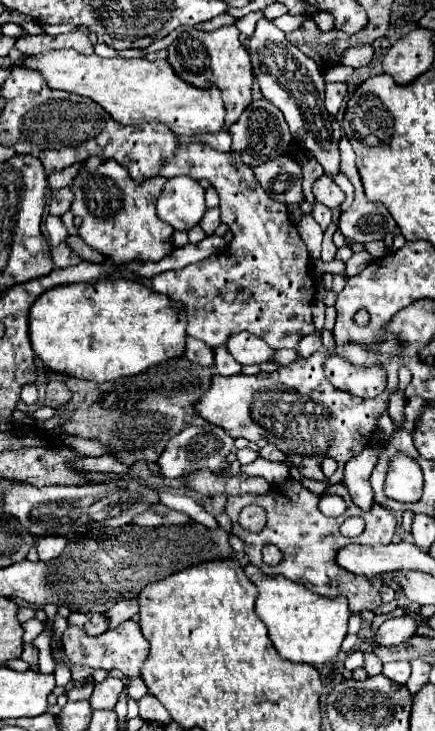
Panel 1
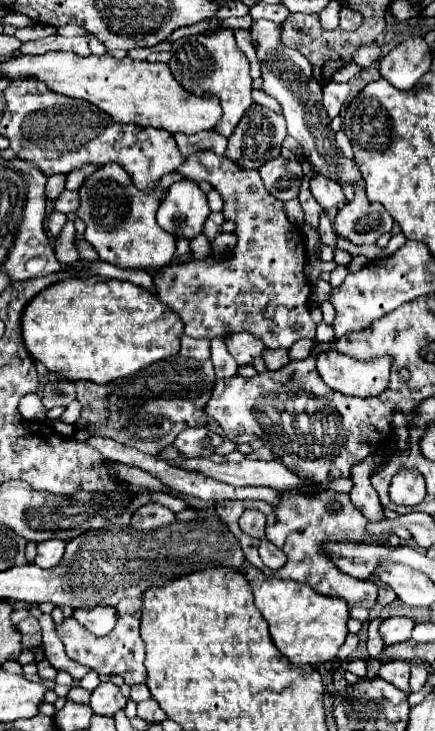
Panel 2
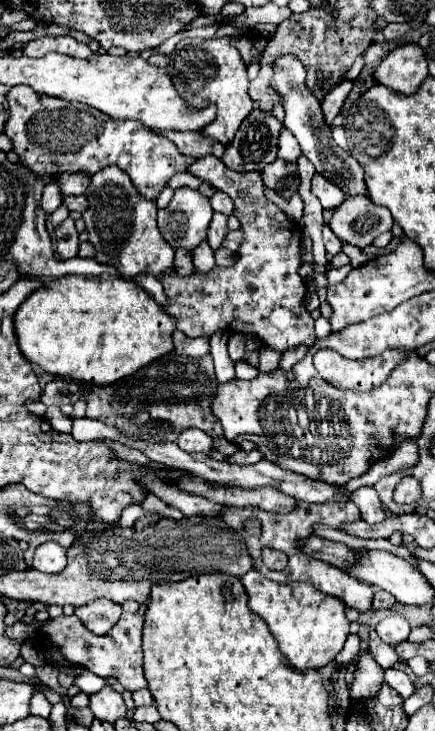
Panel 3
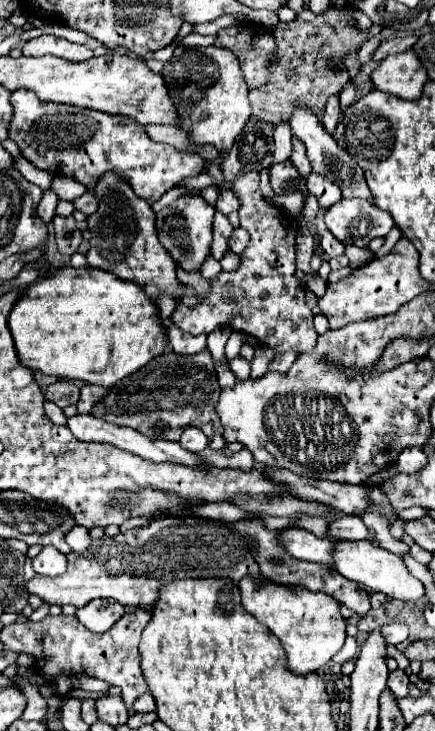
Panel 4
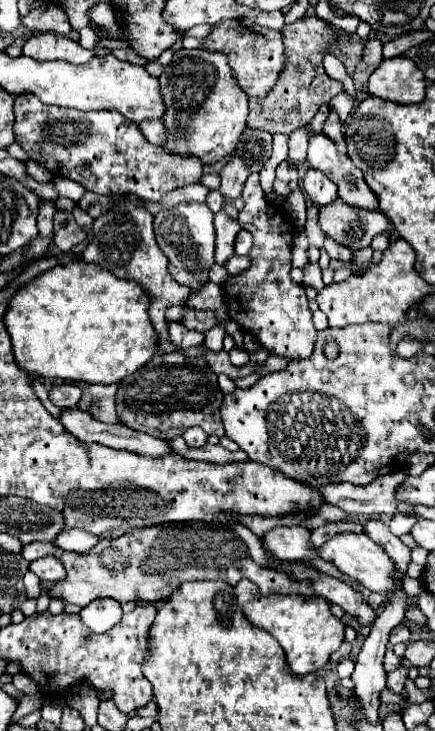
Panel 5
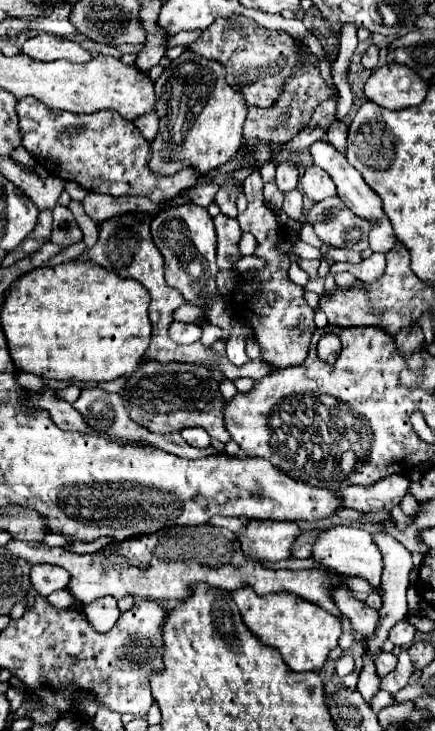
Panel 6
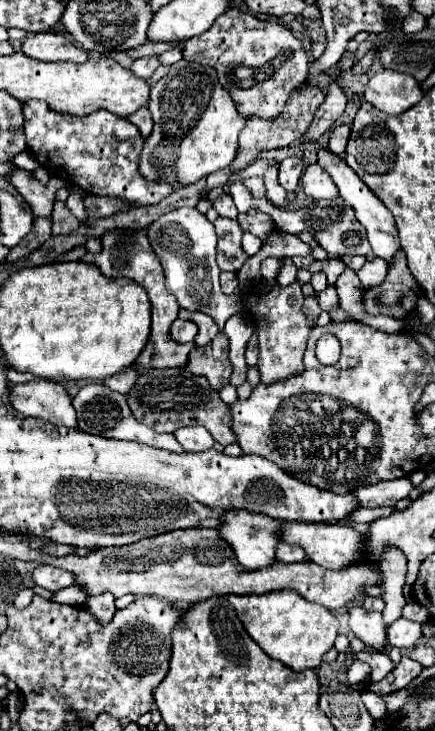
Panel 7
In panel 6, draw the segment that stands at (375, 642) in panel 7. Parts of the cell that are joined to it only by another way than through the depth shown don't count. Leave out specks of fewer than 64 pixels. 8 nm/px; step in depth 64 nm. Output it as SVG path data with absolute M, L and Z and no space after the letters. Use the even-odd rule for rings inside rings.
M348 588L336 590L336 604L344 616L350 618L350 624L354 632L362 634L364 638L370 638L376 632L380 614L374 608L368 608L366 604L352 598L352 592Z

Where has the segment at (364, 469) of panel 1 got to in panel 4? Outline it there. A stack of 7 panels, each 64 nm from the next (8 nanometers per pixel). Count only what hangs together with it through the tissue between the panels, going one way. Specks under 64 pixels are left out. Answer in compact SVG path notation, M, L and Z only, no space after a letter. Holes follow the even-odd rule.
M364 512L362 522L366 524L366 528L370 532L370 538L378 540L378 544L384 550L388 550L388 552L392 552L392 554L396 554L400 558L404 558L404 554L410 552L410 546L406 546L402 540L392 538L392 534L388 530L388 520L380 512Z

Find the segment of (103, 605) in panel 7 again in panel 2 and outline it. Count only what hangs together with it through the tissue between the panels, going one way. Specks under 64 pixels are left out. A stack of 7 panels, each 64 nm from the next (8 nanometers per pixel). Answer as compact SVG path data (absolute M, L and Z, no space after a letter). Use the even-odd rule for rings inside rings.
M112 606L78 608L78 610L74 610L72 616L74 616L82 626L86 626L92 634L96 634L96 636L108 634L108 632L114 628L116 620L118 620L116 608L112 608Z

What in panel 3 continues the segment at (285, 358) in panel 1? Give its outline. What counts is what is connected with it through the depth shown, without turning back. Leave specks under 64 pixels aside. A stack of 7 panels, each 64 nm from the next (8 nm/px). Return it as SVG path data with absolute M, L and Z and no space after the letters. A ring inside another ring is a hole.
M262 346L258 350L258 354L260 354L260 360L258 360L258 372L260 374L278 368L278 362L280 362L280 356L282 356L280 352L276 352L276 350L268 348L268 346Z

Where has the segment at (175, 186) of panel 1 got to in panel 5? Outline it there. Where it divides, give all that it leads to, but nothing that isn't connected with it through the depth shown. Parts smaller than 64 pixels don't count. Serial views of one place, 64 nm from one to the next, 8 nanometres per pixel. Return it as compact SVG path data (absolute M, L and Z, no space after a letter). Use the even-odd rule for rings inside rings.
M182 202L170 210L160 210L154 216L154 234L162 252L168 256L168 270L172 278L198 292L208 282L208 270L214 264L214 214L206 204Z

